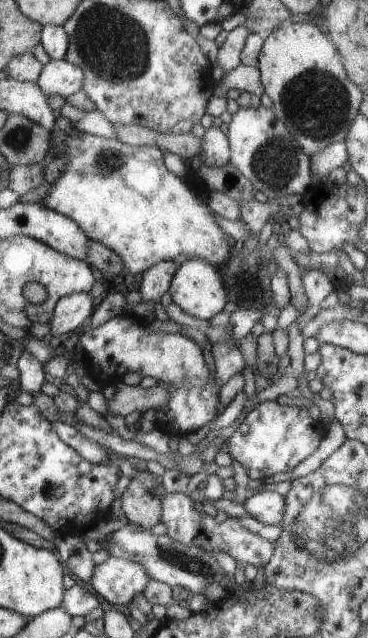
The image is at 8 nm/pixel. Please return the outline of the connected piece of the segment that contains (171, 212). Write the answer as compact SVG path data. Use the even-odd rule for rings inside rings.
M55 128L49 135L49 147L57 151L57 158L67 156L67 163L42 204L75 221L91 241L101 243L117 253L131 275L143 273L159 261L182 264L191 259L200 259L216 267L227 261L232 247L229 245L230 236L219 227L213 212L210 213L205 196L207 190L198 172L179 177L167 169L164 153L157 147L131 147L123 145L117 138L87 134L76 128Z

